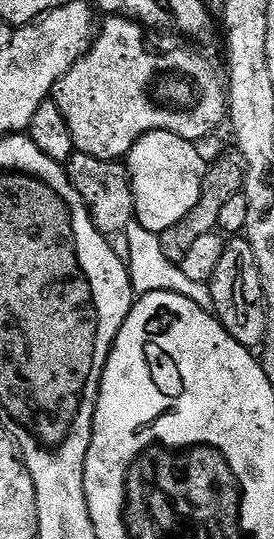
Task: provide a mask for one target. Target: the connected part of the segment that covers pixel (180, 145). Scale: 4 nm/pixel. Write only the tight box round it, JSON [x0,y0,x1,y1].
[125,130,205,235]

